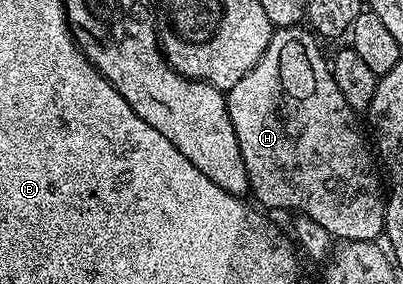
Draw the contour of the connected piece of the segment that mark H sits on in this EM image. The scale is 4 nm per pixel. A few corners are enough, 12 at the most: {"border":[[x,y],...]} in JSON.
{"border":[[278,28],[228,90],[249,193],[338,242],[386,194],[318,38]]}

